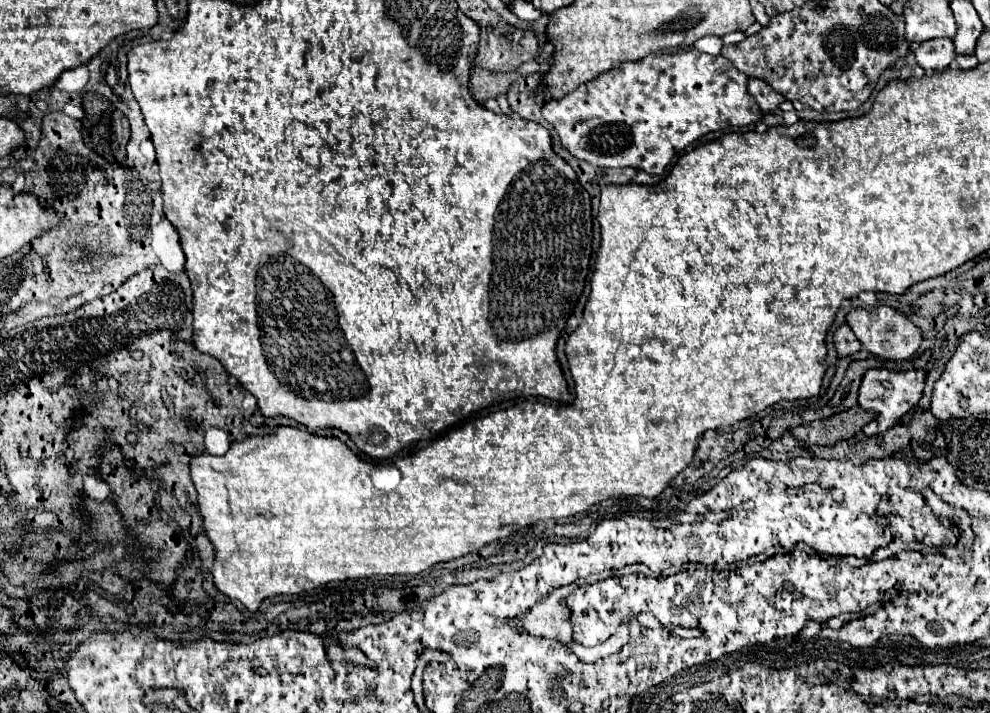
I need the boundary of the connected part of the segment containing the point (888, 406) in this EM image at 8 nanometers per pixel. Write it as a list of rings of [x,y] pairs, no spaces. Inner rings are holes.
[[[884,368],[868,370],[862,378],[862,384],[860,384],[858,404],[864,410],[874,410],[876,420],[862,428],[864,434],[886,432],[890,426],[896,424],[896,420],[900,420],[910,408],[914,408],[918,404],[918,400],[922,398],[924,378],[926,378],[926,370],[908,370],[908,372],[890,372],[890,370],[884,370]]]

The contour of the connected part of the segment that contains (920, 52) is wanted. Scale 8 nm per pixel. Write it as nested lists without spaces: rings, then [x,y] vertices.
[[[946,38],[926,40],[914,48],[914,54],[916,54],[916,62],[926,72],[946,70],[950,66],[950,62],[956,58],[954,44],[952,44],[952,40],[946,40]]]

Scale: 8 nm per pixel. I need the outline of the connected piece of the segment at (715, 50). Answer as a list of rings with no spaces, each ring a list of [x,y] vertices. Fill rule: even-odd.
[[[708,36],[708,38],[702,38],[702,40],[698,40],[696,44],[696,50],[700,50],[700,52],[706,52],[706,54],[710,54],[710,56],[718,56],[720,54],[720,48],[722,48],[722,40],[720,38],[712,38],[712,36]]]

